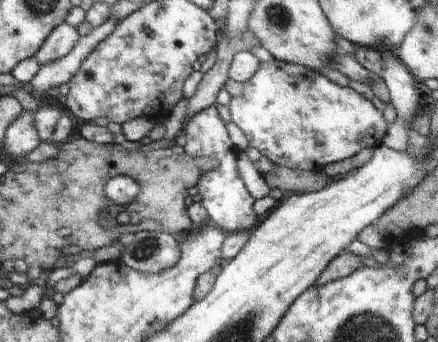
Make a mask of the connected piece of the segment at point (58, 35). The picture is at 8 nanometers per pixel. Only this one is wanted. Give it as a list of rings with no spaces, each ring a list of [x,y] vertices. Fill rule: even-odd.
[[[65,22],[59,25],[45,41],[45,44],[34,55],[40,65],[49,64],[63,56],[66,56],[73,46],[79,42],[77,29]]]

